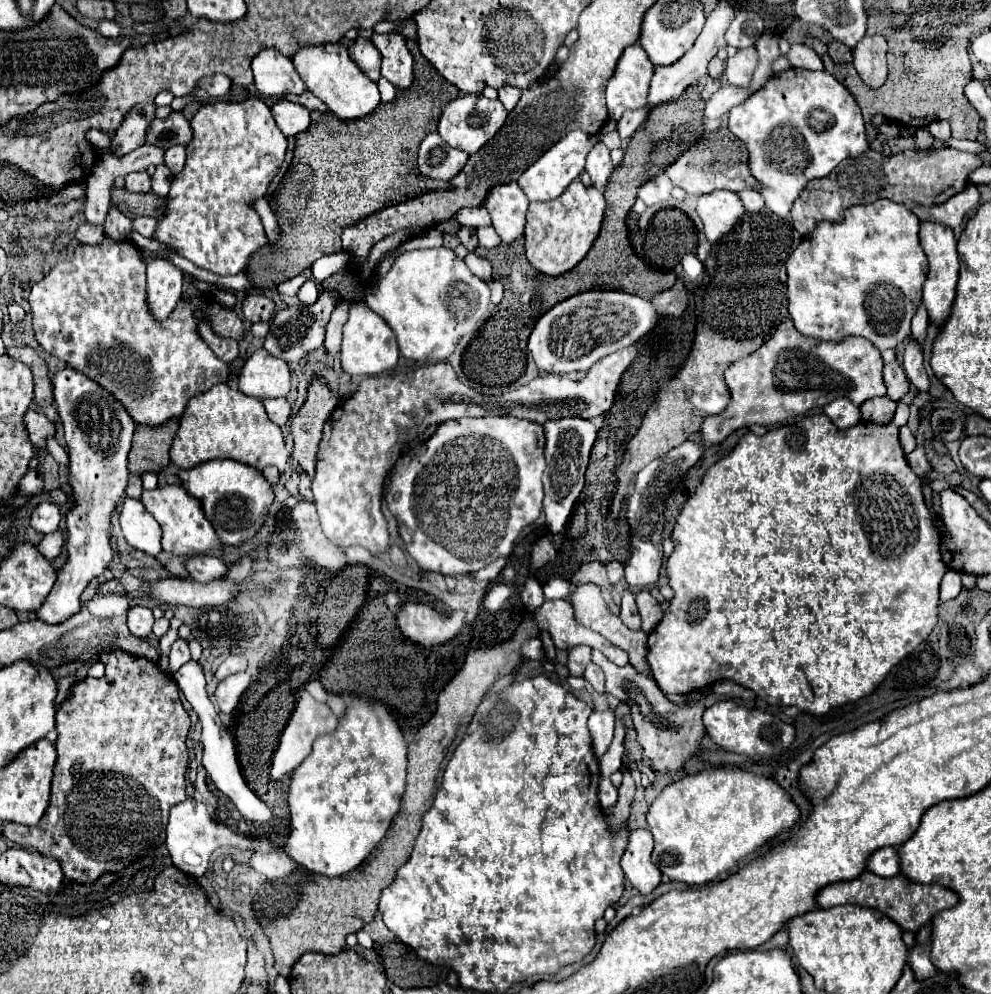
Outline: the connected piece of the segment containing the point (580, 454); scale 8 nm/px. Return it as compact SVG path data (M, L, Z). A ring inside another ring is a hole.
M578 417L551 420L551 422L545 422L543 428L545 428L545 438L547 438L547 444L545 444L547 468L543 472L543 488L545 488L543 512L547 516L549 530L555 534L563 534L567 528L567 522L571 518L573 506L585 484L585 470L587 470L589 452L595 442L597 430L589 420Z

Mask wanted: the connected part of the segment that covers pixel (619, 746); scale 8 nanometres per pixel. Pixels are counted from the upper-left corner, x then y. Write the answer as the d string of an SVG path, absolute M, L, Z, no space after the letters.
M617 722L615 724L615 738L607 750L607 754L599 760L599 770L601 770L601 776L611 776L613 772L617 772L621 766L623 766L623 736L625 736L625 726L623 722Z

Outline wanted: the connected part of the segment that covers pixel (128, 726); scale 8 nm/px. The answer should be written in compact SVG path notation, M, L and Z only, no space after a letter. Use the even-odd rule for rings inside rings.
M111 650L111 652L103 652L101 660L105 664L105 676L103 678L85 678L81 682L77 682L75 686L71 686L69 696L65 702L61 702L59 710L57 710L57 732L59 738L55 742L57 748L57 762L53 768L53 782L51 782L51 802L49 808L45 812L45 816L41 818L41 822L37 826L23 826L23 824L3 824L3 836L11 842L15 842L17 846L23 846L27 850L35 850L39 854L45 856L53 856L61 862L61 868L65 872L65 878L77 884L93 884L99 876L103 876L105 872L119 872L123 868L127 868L129 864L141 860L149 850L161 846L165 842L165 826L169 820L169 810L183 802L187 798L185 794L185 770L187 770L187 760L189 760L189 752L185 746L185 738L189 732L189 714L185 712L181 700L179 700L179 688L173 682L171 676L167 676L163 670L159 670L157 664L145 660L145 658L135 658L129 656L125 652L119 650ZM103 782L111 782L113 786L105 786Z

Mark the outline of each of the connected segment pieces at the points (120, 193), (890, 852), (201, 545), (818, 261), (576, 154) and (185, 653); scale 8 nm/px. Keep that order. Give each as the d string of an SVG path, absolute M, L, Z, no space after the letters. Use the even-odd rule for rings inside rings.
M115 188L113 194L111 194L111 200L131 220L135 220L139 216L153 216L153 218L161 220L163 214L165 214L165 210L167 210L167 198L161 198L155 192L135 194L135 192L129 192L125 188L123 190Z
M881 848L881 850L877 850L877 852L871 856L871 860L869 860L869 864L867 864L867 870L873 872L873 874L877 874L877 876L889 878L889 876L899 874L899 870L901 870L899 866L901 866L901 864L899 864L897 848Z
M167 484L163 488L145 490L141 496L141 502L149 510L149 514L153 514L153 518L159 522L159 526L163 528L163 550L165 552L191 556L191 554L207 554L207 552L223 550L225 544L221 542L215 528L205 518L201 502L197 498L189 496L183 486Z
M877 200L845 210L841 222L821 222L809 232L785 262L789 314L795 328L817 340L839 342L849 334L871 340L879 350L895 348L909 336L911 318L921 304L921 286L927 278L929 264L919 242L921 220L903 204L893 200Z
M571 130L565 134L559 142L555 142L533 166L529 166L521 178L517 180L519 186L525 190L527 198L533 202L545 202L545 200L555 200L563 194L563 190L581 174L585 168L585 158L591 150L591 146L597 142L597 136L585 134L583 130Z
M177 638L175 644L171 646L171 652L169 652L169 664L171 664L171 670L177 672L177 668L181 668L181 664L189 662L191 656L189 656L189 646L187 646L187 640L181 640Z

